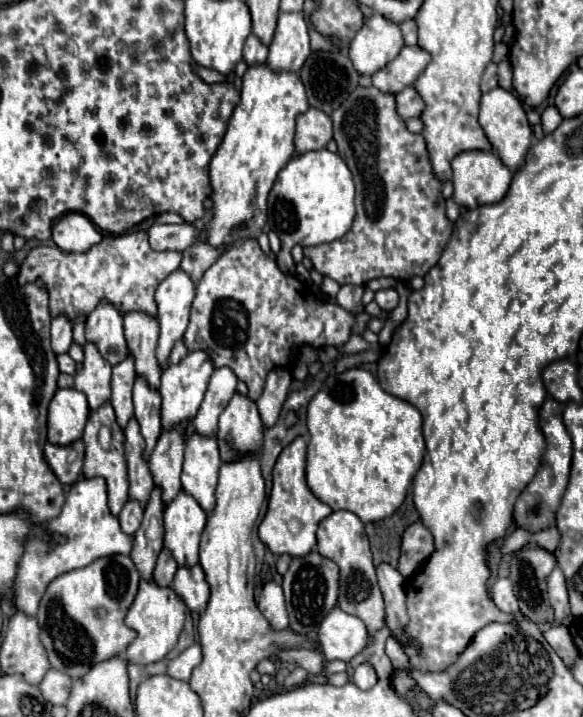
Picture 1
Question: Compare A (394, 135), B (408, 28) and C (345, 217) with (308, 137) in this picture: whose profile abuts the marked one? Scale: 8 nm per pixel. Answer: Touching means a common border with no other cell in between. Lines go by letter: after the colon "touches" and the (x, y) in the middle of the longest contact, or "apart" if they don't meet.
A: touches (332, 127)
B: apart
C: touches (309, 151)

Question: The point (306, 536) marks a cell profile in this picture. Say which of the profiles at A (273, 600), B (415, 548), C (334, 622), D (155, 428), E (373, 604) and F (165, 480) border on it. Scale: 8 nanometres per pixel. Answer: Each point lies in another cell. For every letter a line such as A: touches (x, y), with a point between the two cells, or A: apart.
A: apart
B: apart
C: apart
D: apart
E: touches (317, 528)
F: apart

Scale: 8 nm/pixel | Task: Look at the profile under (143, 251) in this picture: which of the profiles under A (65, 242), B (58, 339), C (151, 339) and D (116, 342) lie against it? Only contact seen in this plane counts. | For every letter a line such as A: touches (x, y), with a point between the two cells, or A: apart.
A: touches (80, 252)
B: touches (65, 317)
C: touches (142, 312)
D: touches (109, 303)

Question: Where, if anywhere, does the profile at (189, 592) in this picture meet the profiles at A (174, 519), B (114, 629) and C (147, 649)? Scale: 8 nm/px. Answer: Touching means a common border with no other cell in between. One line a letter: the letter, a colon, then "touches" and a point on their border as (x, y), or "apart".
A: touches (188, 567)
B: apart
C: touches (180, 598)

